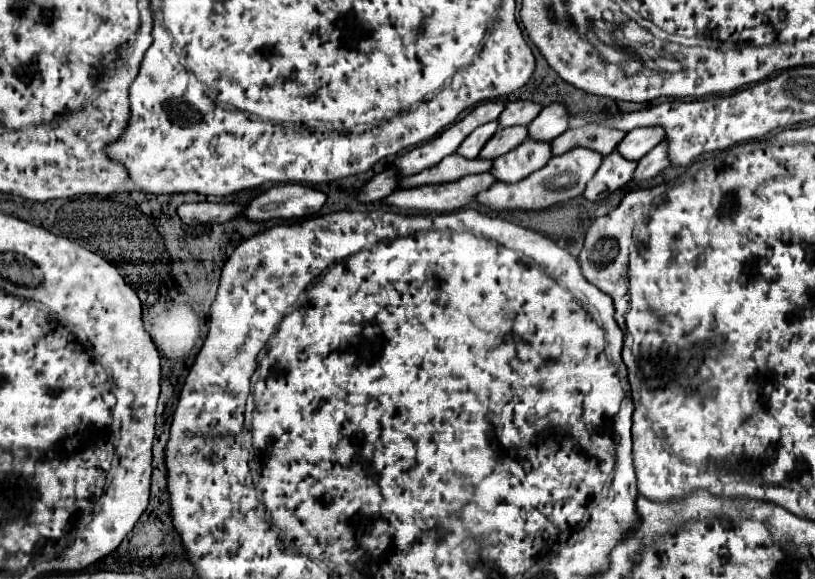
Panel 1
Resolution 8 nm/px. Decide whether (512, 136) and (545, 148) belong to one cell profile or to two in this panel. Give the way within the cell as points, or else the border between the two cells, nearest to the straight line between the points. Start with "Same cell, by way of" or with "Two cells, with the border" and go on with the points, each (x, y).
Two cells, with the border (493, 160), (498, 159), (501, 155), (506, 155), (528, 138)

